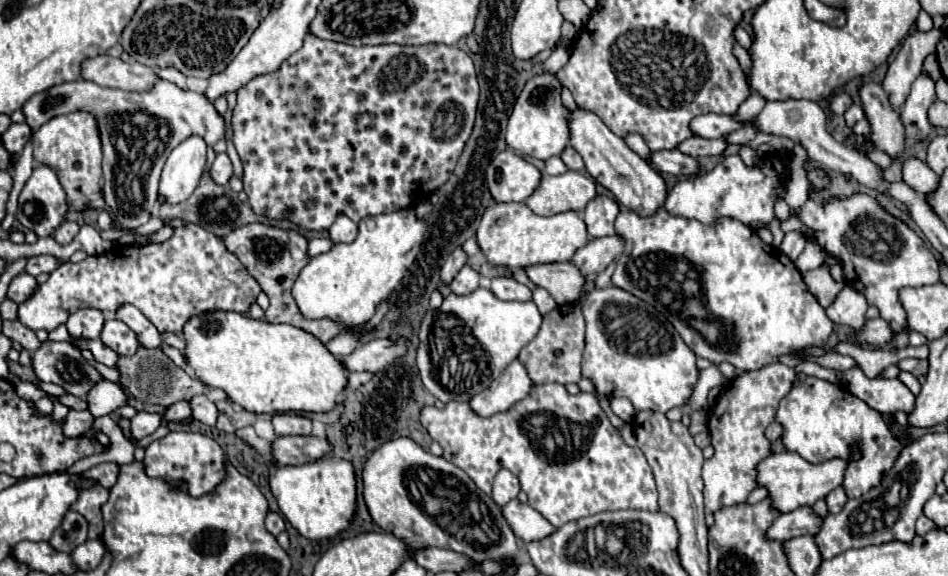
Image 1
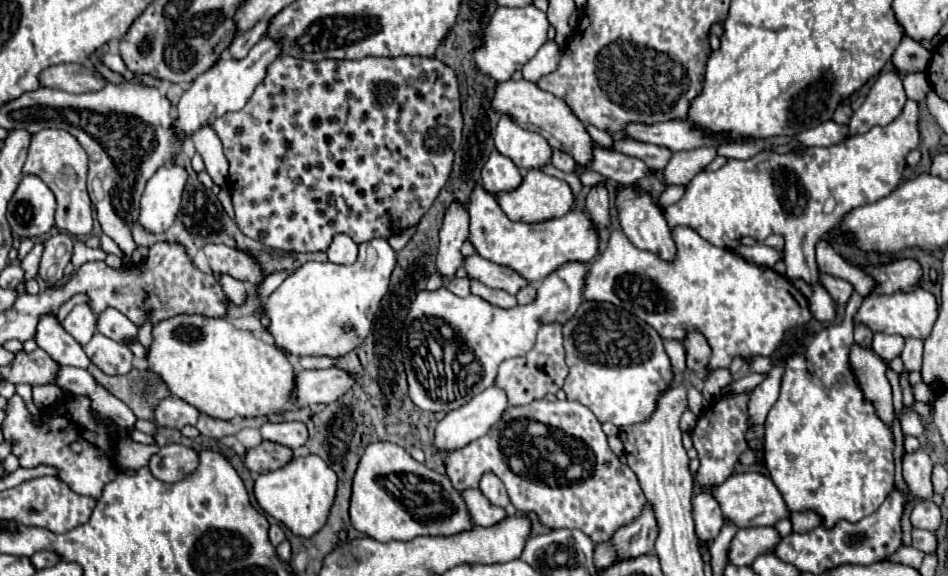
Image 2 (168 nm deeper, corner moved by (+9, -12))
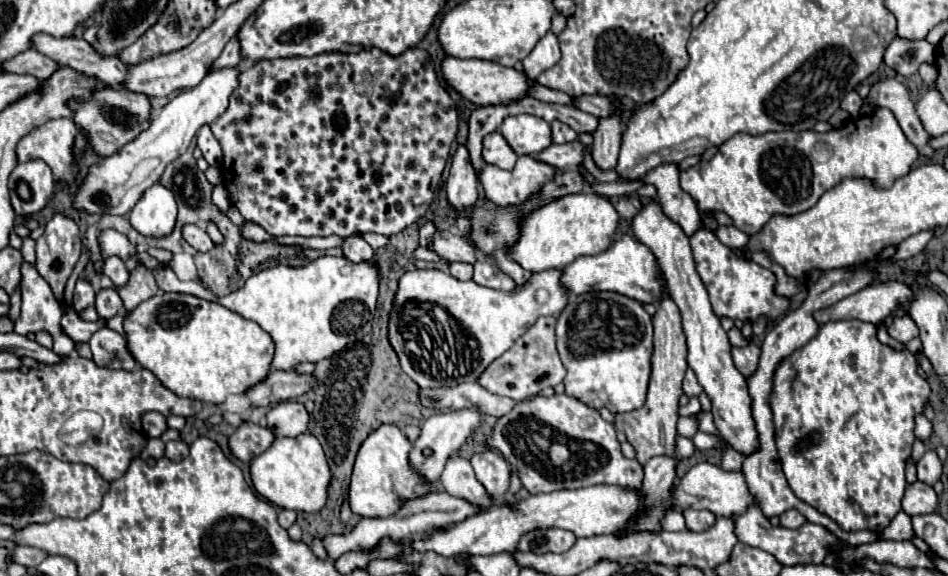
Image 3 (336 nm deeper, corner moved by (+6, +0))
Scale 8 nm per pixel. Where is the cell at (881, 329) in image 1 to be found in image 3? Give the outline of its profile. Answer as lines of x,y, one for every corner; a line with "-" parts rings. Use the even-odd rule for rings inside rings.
899,316
899,318
895,318
889,324
887,332
889,332
891,338
895,338
895,340
899,340
903,344
907,344
911,338
915,338
919,334
919,330
917,330
915,322
911,320
911,316

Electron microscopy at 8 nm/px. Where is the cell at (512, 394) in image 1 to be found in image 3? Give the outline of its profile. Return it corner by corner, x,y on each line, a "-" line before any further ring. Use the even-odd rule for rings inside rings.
449,410
449,412
437,412
425,424
421,426
421,436
413,442
413,450
409,454
413,466
431,482
435,482
441,476
441,470
445,468
445,462
453,452
457,452
465,440
483,424
483,414
479,410

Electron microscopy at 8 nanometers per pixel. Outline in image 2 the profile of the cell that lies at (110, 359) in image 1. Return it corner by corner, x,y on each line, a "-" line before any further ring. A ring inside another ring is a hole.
52,312
40,316
34,340
42,350
46,350
62,366
88,368
88,364
90,364
82,346
62,328
56,314
52,314

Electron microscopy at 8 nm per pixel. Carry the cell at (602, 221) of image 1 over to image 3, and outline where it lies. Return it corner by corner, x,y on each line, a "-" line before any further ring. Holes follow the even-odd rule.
601,118
599,120
599,128
593,136
593,160
595,166
603,172
613,170
617,166
617,158
619,158
619,148
621,148
621,134
623,134
623,126
619,122
619,118

